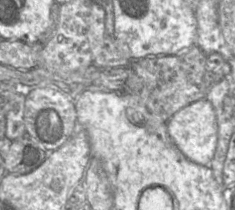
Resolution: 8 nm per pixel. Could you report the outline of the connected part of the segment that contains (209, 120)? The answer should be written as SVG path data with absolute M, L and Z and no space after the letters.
M206 98L180 109L167 122L176 147L190 161L209 166L217 146L218 125L213 105Z

